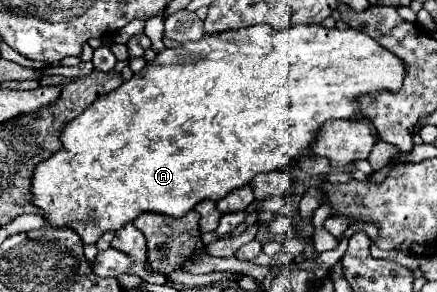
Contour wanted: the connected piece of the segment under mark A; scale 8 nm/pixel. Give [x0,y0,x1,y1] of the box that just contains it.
[30,24,406,244]

